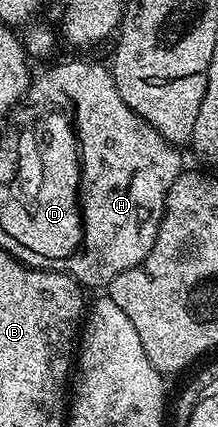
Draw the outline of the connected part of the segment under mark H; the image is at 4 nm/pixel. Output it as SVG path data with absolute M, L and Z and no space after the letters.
M59 62L56 66L49 67L43 75L38 75L37 81L45 84L49 89L55 90L55 93L61 95L70 104L75 119L75 133L79 135L83 245L75 251L75 255L67 262L65 267L66 273L70 274L84 288L90 288L90 286L106 287L118 274L125 272L129 268L133 268L137 264L141 264L149 256L149 252L157 240L157 232L159 231L163 214L167 210L167 193L169 192L169 188L175 183L177 176L182 174L185 169L183 158L179 155L182 153L176 147L172 146L171 143L164 140L144 118L137 116L137 112L133 112L133 108L129 108L129 104L125 104L125 100L121 100L121 92L117 92L117 84L113 80L110 69L104 63L102 66L99 62Z

